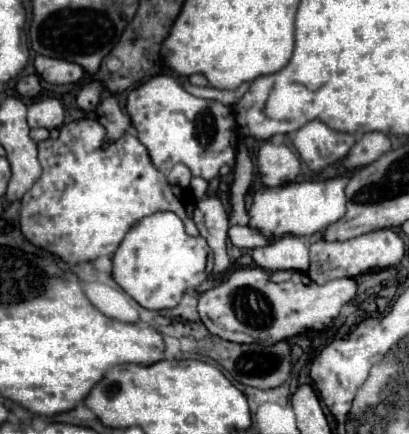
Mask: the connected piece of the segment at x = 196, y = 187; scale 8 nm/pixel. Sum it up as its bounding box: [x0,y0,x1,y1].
[190,178,208,200]

